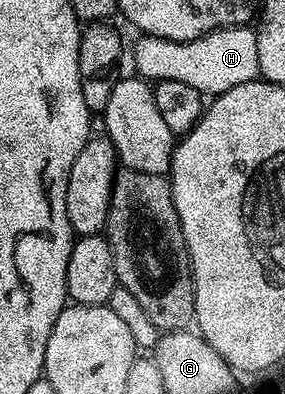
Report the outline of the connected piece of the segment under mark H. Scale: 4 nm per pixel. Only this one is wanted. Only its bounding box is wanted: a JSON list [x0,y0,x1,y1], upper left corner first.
[134,25,260,96]

